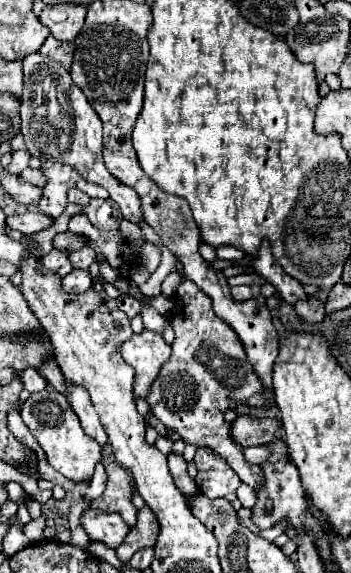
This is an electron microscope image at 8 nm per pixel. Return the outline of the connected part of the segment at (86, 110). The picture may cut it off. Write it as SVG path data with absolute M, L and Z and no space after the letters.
M41 52L29 54L23 58L23 98L21 98L21 134L25 136L25 144L33 158L63 162L73 166L87 182L103 186L111 200L115 200L121 208L125 220L141 226L141 198L137 192L117 178L113 178L101 160L101 122L85 94L71 80L69 70L59 66L59 62L51 62L51 58Z

